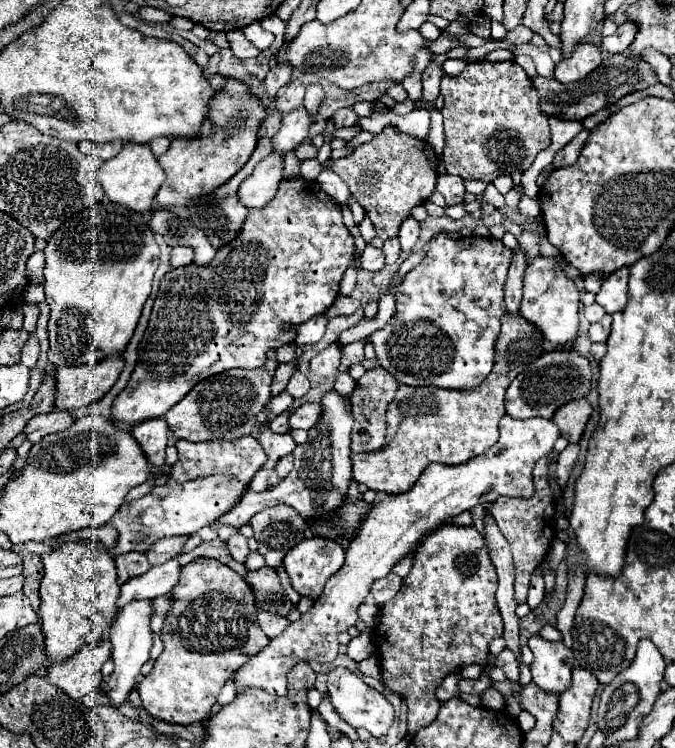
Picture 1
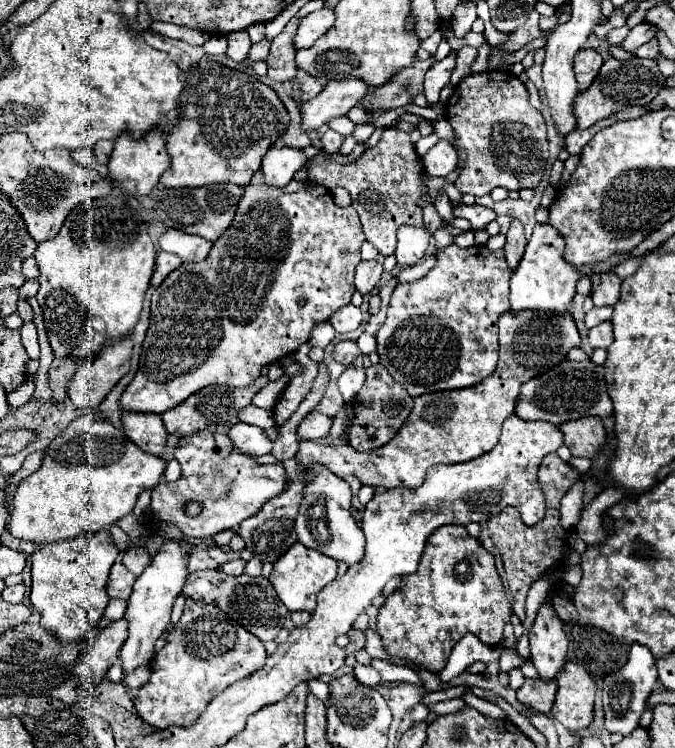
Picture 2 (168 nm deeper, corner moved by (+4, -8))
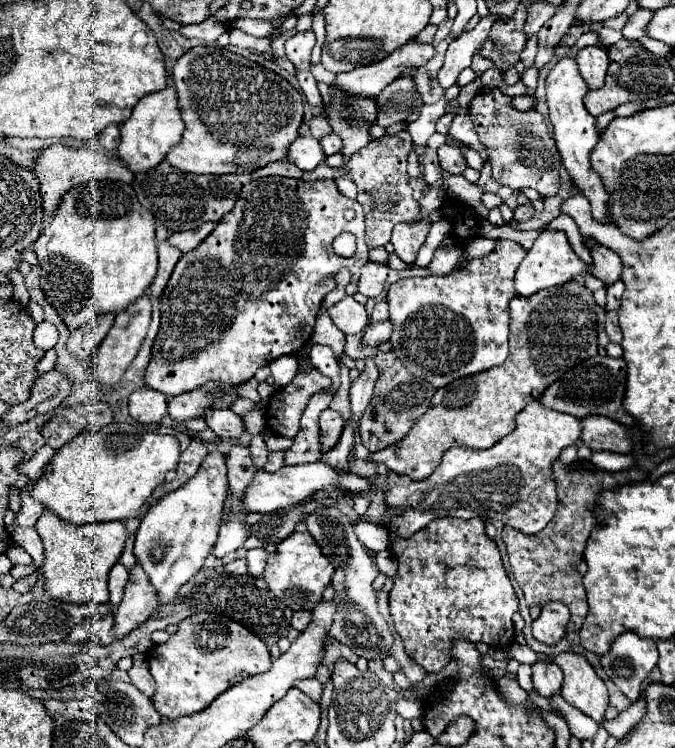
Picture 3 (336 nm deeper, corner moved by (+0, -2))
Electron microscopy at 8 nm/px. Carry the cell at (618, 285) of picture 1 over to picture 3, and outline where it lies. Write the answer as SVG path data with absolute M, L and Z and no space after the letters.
M595 243L589 251L591 251L591 257L593 257L593 271L591 273L597 279L605 281L607 285L615 283L617 277L621 277L621 269L623 269L621 257L601 243Z

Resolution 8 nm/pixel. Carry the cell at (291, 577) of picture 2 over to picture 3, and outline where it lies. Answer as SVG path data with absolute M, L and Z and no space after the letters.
M299 529L293 535L285 537L273 555L267 559L267 567L263 573L263 579L267 587L293 611L313 611L315 605L321 601L321 595L325 587L331 583L335 567L329 563L329 559L321 553L319 545L311 537L307 529Z

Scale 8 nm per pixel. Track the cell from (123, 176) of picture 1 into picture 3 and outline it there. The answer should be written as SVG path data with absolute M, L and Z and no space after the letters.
M169 81L169 85L163 91L145 95L133 107L131 117L121 125L121 143L117 149L119 157L125 159L127 167L133 173L153 169L155 165L159 165L165 159L169 149L179 143L183 129L185 129L185 123L181 119L179 107L177 107L177 89L173 87L173 81Z

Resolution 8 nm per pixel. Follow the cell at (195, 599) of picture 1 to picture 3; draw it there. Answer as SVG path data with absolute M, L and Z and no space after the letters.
M199 613L179 623L179 631L163 645L149 651L149 671L157 683L153 705L165 719L193 715L209 707L223 691L241 679L269 671L271 655L267 645L243 625L229 617Z

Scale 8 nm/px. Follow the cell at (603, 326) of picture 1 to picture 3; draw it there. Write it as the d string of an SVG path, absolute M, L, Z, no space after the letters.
M607 311L607 335L611 341L615 343L621 343L623 339L623 333L621 333L621 327L619 327L619 321L617 321L617 311Z

